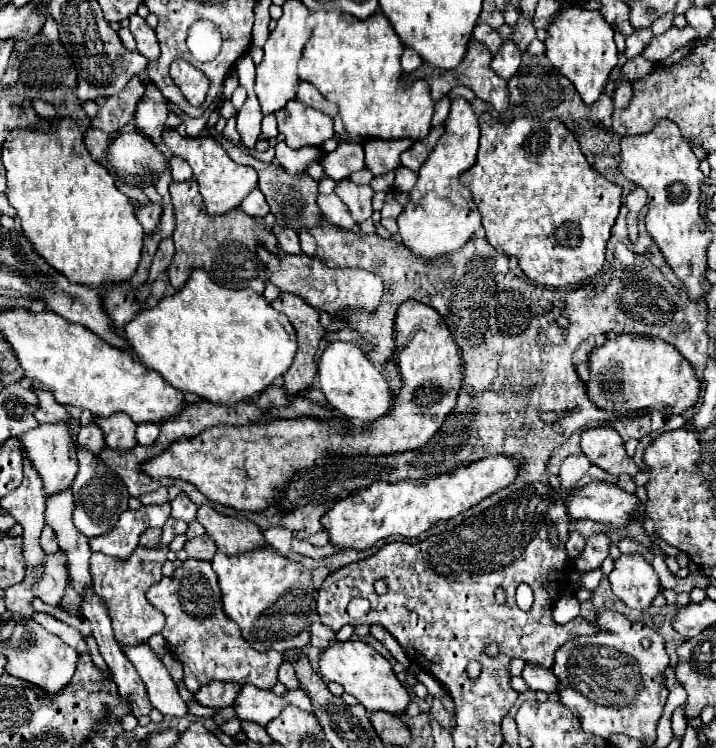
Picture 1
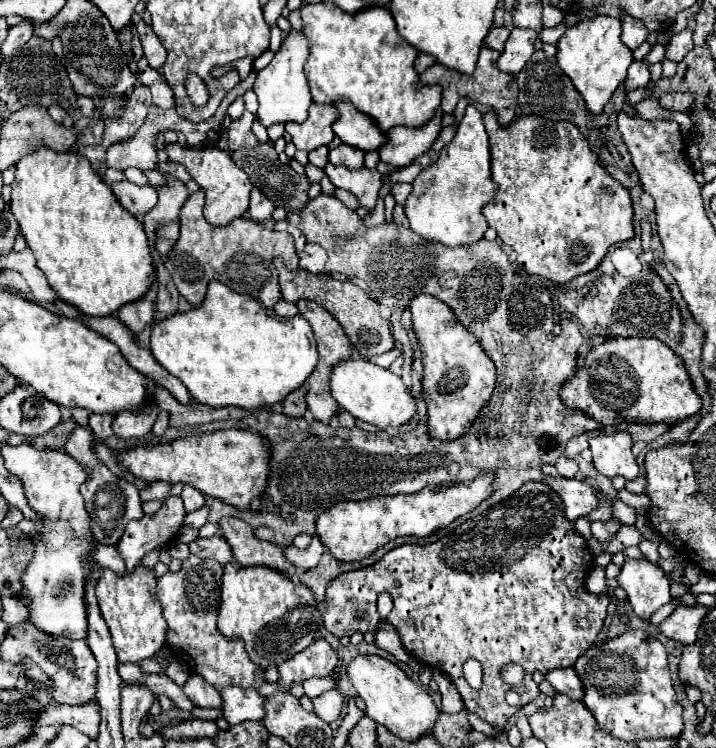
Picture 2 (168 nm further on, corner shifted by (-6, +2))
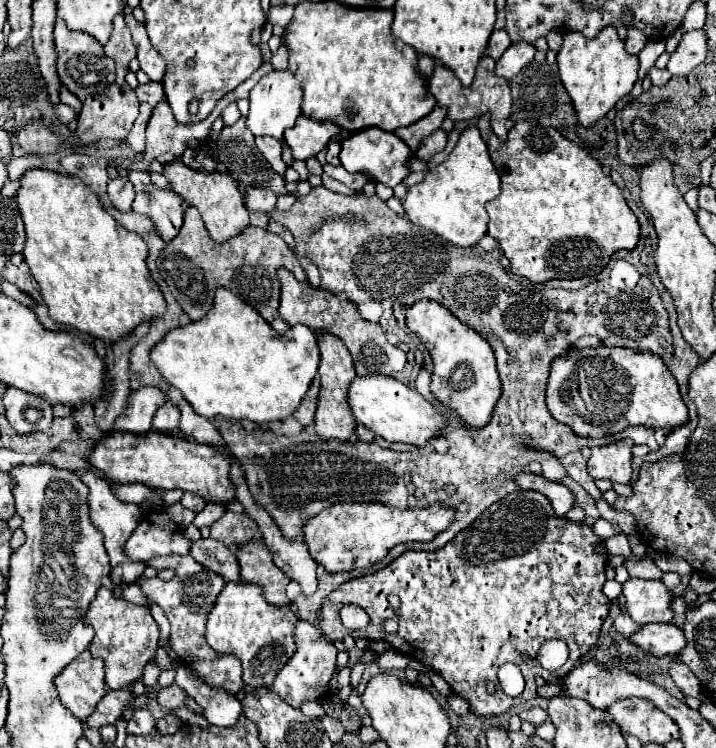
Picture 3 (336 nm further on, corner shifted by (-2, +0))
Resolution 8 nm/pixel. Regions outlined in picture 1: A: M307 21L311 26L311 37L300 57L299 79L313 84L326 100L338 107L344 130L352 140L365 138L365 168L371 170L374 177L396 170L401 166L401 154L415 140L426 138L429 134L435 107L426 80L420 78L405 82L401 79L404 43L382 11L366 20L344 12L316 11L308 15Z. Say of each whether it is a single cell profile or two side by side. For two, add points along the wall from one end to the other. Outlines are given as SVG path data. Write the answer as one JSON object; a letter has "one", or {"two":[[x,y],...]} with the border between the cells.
{"A":{"two":[[366,141],[373,138],[394,139],[401,137],[407,137],[413,141]]}}

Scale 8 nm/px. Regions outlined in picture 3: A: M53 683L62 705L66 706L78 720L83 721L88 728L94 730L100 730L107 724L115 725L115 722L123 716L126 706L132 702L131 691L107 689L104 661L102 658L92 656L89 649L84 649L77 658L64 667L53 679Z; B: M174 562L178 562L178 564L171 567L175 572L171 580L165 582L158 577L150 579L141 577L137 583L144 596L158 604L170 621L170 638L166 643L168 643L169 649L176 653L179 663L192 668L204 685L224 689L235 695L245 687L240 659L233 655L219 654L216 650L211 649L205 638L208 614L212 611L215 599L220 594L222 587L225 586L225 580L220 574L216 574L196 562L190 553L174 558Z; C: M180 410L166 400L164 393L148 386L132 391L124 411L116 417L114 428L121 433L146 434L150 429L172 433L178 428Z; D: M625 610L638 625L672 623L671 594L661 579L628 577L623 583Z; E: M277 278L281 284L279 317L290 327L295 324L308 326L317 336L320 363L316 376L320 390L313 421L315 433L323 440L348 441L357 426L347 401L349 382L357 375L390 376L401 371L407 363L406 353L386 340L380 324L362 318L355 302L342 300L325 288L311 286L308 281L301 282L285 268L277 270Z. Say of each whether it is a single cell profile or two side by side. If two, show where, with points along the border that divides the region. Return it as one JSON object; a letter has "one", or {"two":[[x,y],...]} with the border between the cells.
{"A":{"two":[[108,690],[96,703],[91,712],[82,720]]},"B":"one","C":{"two":[[167,401],[153,414],[151,421],[153,428]]},"D":"one","E":{"two":[[314,332],[329,331],[334,333],[343,342],[351,356],[354,371],[357,374]]}}

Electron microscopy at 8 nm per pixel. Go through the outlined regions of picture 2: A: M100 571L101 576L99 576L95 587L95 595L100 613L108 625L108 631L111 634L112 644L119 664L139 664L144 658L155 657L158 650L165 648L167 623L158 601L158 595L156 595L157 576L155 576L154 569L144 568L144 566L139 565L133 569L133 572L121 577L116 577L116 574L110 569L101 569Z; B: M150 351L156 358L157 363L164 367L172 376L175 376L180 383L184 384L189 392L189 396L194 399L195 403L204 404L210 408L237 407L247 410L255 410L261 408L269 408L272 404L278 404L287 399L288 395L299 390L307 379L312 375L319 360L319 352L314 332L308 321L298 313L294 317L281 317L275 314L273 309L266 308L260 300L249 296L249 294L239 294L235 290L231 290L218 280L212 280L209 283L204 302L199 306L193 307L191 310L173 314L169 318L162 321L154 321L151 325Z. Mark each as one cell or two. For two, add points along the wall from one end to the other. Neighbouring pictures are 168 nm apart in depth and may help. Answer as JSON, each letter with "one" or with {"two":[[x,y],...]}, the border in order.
{"A":"one","B":"one"}

